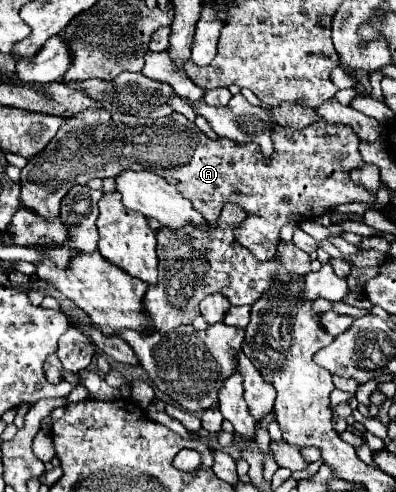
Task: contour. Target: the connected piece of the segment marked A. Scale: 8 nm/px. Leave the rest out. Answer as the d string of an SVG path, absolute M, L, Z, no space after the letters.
M84 110L76 116L66 118L60 126L58 134L50 144L20 172L20 202L24 208L30 208L34 214L50 220L60 214L60 202L66 192L74 184L88 184L94 178L114 178L118 172L126 168L148 170L162 178L176 178L178 192L182 198L192 202L192 208L202 214L208 222L218 222L220 210L224 204L238 204L248 212L246 222L234 230L236 242L248 248L258 260L274 258L276 246L280 242L280 228L286 224L300 224L306 220L316 220L318 216L330 214L340 204L362 202L368 204L370 210L376 210L376 194L368 192L364 186L354 184L350 180L350 172L362 168L362 156L358 152L358 136L350 126L332 124L326 120L312 122L310 126L296 130L276 125L272 128L271 139L275 145L274 154L266 158L258 144L236 144L232 140L220 138L210 140L202 134L194 122L186 122L186 118L178 112L166 118L138 118L122 112L106 112L106 110Z

